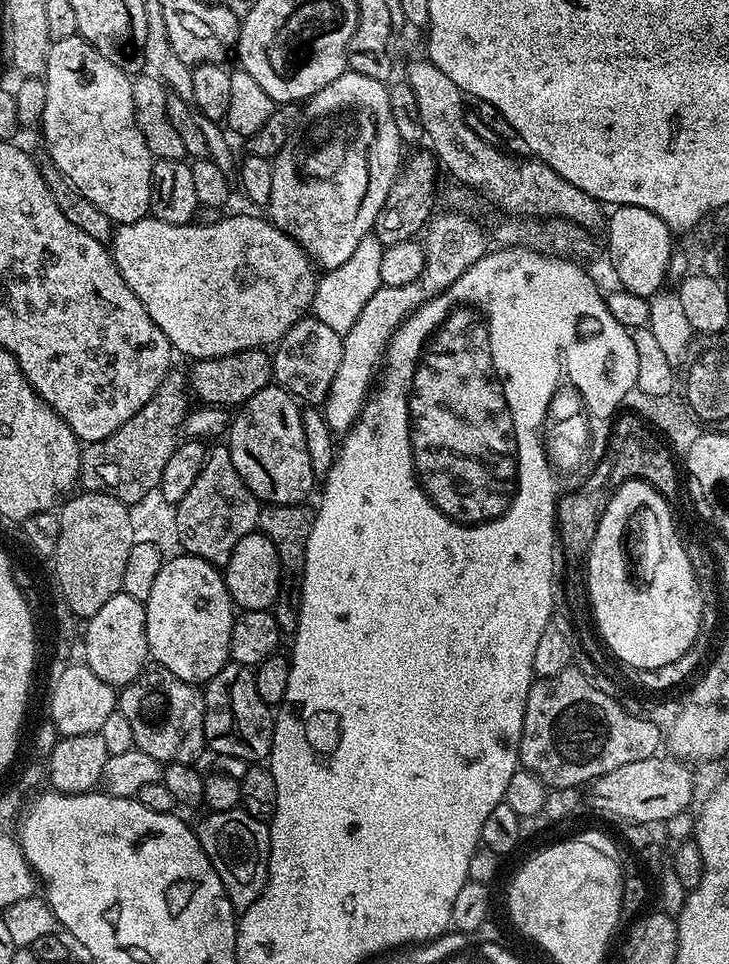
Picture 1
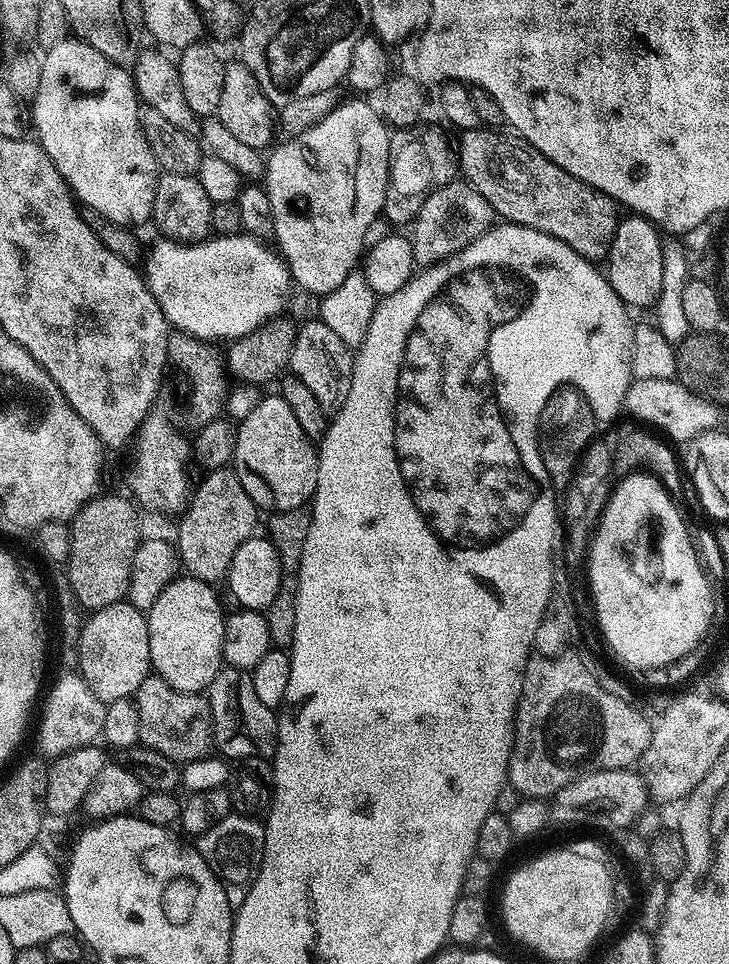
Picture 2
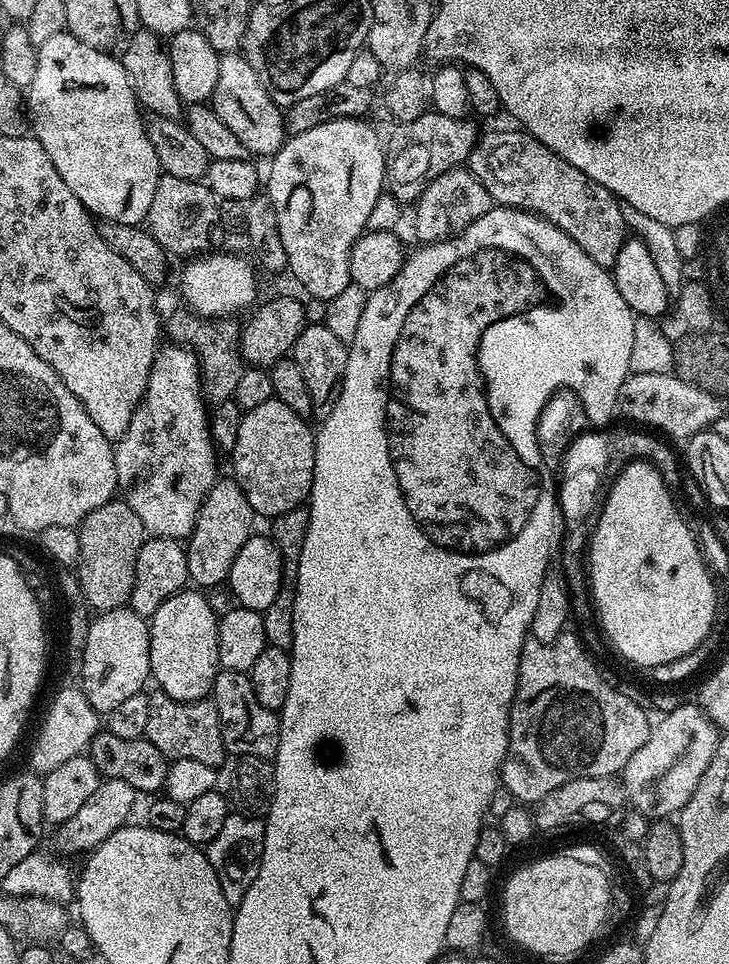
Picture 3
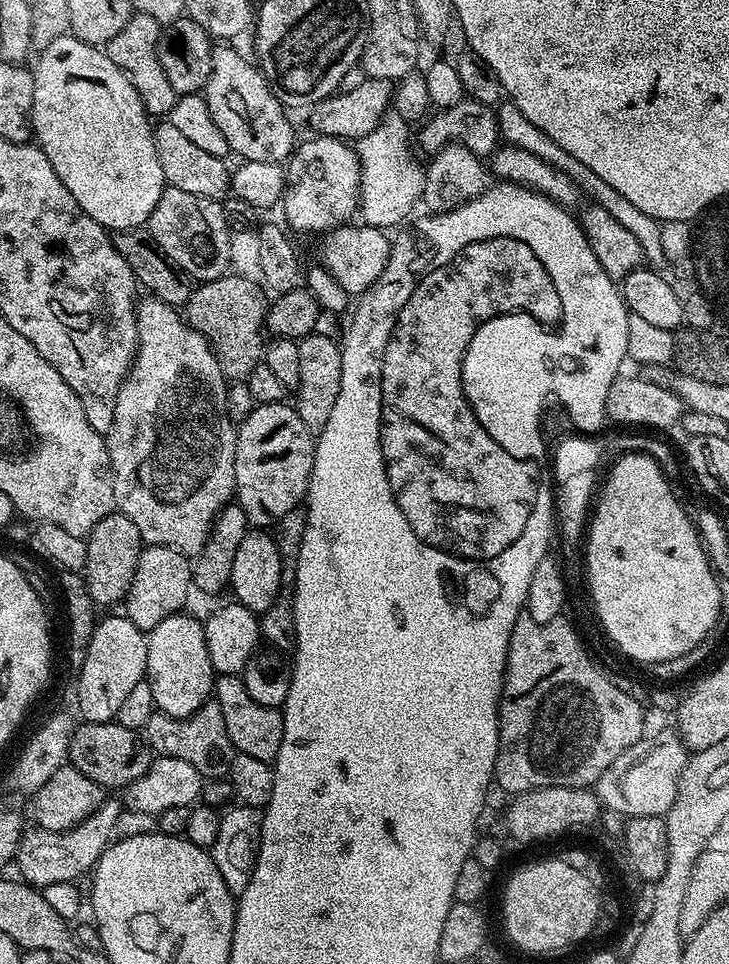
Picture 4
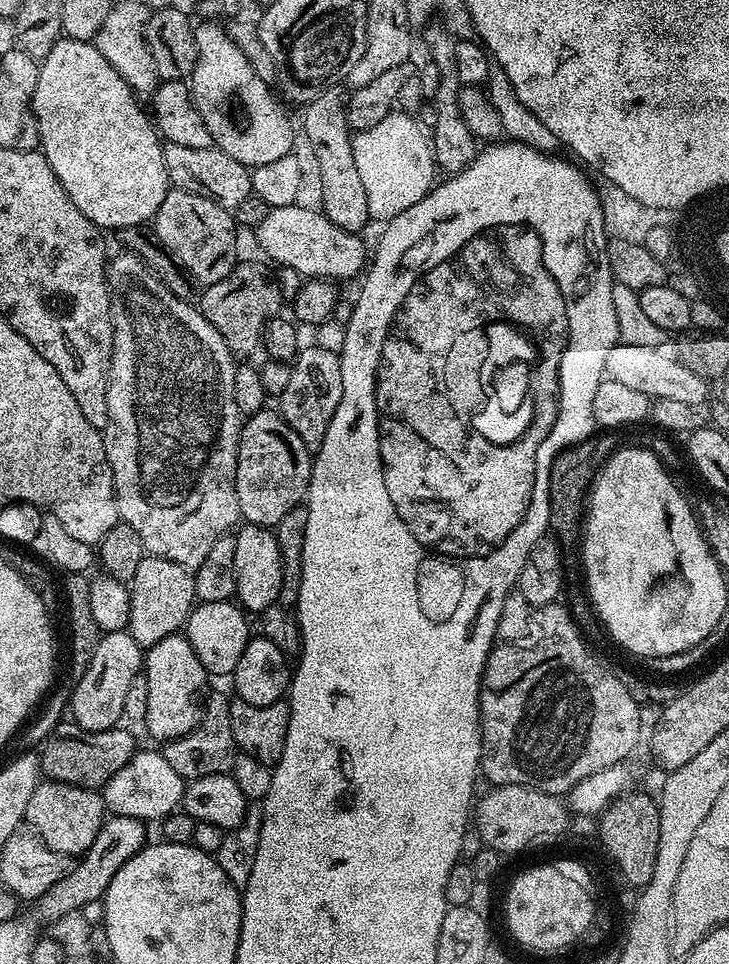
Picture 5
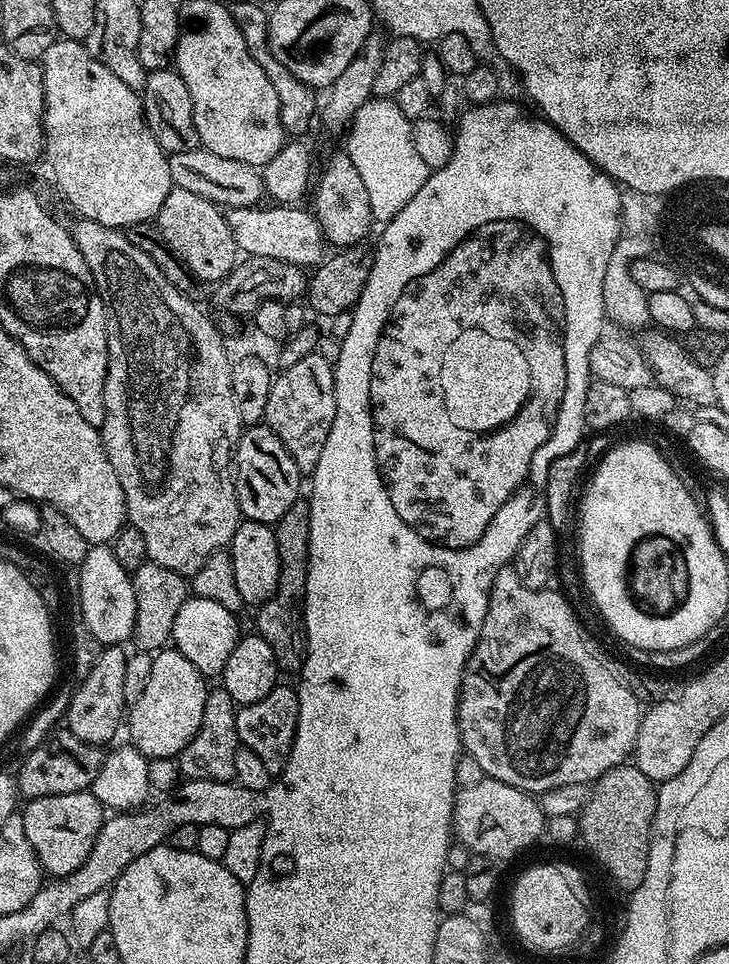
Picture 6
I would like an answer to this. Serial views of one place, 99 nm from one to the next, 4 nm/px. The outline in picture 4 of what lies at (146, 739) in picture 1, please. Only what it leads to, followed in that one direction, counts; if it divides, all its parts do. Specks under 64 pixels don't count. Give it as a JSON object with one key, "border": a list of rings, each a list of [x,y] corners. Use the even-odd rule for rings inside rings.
{"border":[[[210,698],[194,714],[186,718],[174,718],[170,714],[157,711],[142,729],[149,748],[157,757],[169,756],[190,762],[204,778],[224,778],[232,771],[232,759],[237,756],[236,747],[226,734],[226,721],[222,719],[222,706],[215,698]]]}

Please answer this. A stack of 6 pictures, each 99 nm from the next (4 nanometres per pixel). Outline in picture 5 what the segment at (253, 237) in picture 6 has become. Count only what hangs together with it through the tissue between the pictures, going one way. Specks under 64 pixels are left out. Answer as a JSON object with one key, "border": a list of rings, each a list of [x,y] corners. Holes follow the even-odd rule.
{"border":[[[299,203],[271,209],[264,220],[255,225],[256,240],[260,248],[276,264],[284,268],[293,268],[300,278],[319,278],[341,282],[351,276],[359,277],[366,268],[366,252],[361,237],[355,232],[347,232],[334,222],[330,222],[324,213],[312,208],[300,208]]]}

